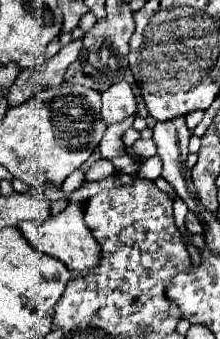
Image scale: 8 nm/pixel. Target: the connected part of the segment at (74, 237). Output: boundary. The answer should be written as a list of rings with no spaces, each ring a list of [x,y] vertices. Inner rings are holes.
[[[68,204],[68,208],[62,214],[52,216],[46,222],[26,220],[26,222],[18,224],[18,228],[22,230],[22,234],[30,240],[30,244],[34,248],[64,262],[72,274],[90,274],[90,270],[94,270],[94,266],[98,266],[98,262],[100,262],[100,246],[84,224],[80,204]]]

